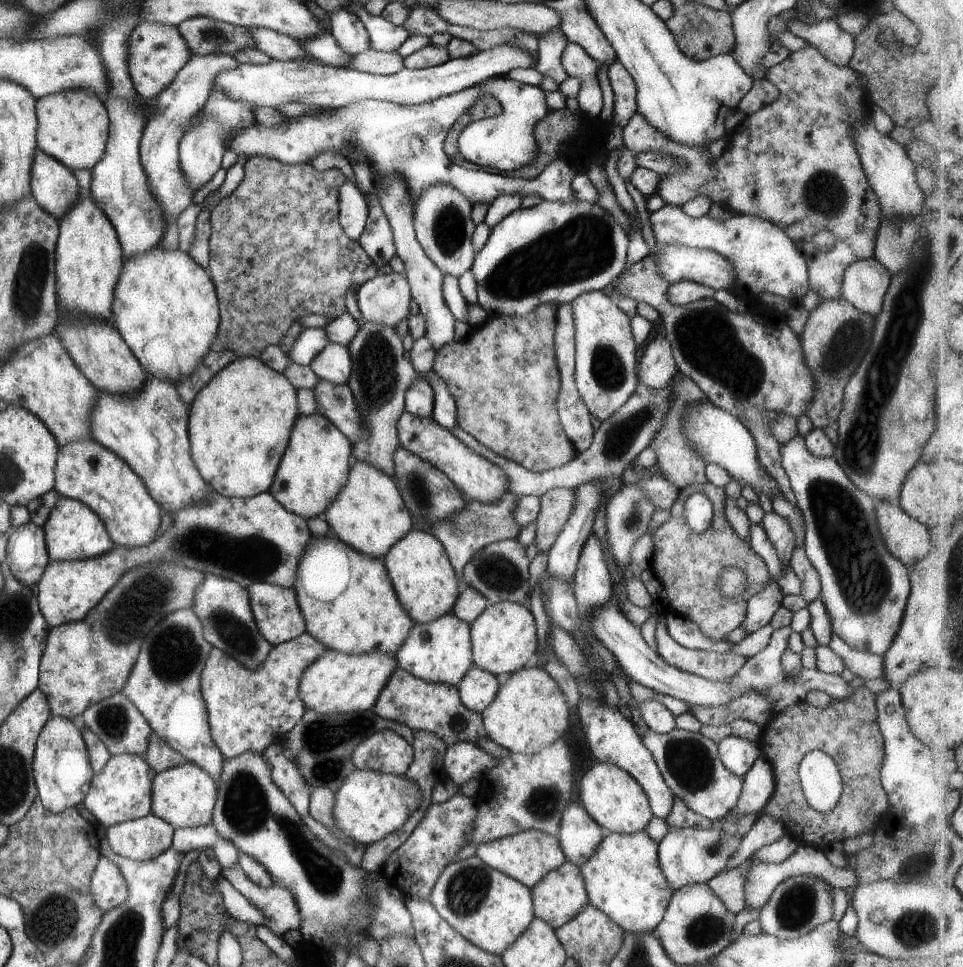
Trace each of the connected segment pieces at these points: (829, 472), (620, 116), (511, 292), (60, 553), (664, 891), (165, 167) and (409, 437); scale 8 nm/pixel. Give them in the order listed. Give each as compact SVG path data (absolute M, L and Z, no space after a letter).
M800 434L781 444L780 458L796 496L796 506L803 516L804 548L820 576L820 599L828 611L833 634L860 652L882 656L890 648L900 628L912 584L908 568L890 554L880 534L876 518L878 499L860 490L833 456L817 457L810 454Z
M618 60L609 66L607 76L613 90L615 108L611 121L623 129L636 109L637 86L632 75Z
M540 201L540 204L534 206L534 208L517 208L502 220L502 222L498 222L494 228L491 228L489 233L489 237L484 245L484 247L476 253L474 258L474 262L471 266L472 274L474 274L474 280L476 280L476 290L478 290L478 304L482 306L482 308L489 315L508 315L510 316L524 316L530 312L530 310L534 310L534 308L538 308L540 304L546 304L546 302L550 302L550 304L556 304L557 306L572 302L572 300L576 300L580 294L584 294L584 292L597 291L606 284L610 284L624 268L626 268L626 252L628 252L628 237L629 234L618 224L617 217L621 215L618 211L614 213L611 211L607 211L604 207L599 205L598 203L590 204L587 201L578 201L578 202L548 202L548 201Z
M61 497L52 508L43 527L48 554L52 561L86 560L92 556L100 556L116 546L110 540L104 522L89 506L74 499Z
M645 832L610 833L582 864L589 904L598 908L625 932L650 934L662 922L674 894L661 870L658 843Z
M219 51L210 54L192 54L192 58L184 64L176 74L176 78L162 90L158 95L158 104L146 124L140 142L140 160L142 168L148 178L148 188L152 196L162 204L164 208L164 220L166 220L166 232L162 240L158 242L158 248L164 250L178 250L180 244L180 234L178 234L178 215L182 214L190 203L192 203L193 190L188 184L180 160L178 160L178 148L180 139L184 136L186 126L190 120L204 108L209 92L214 86L214 80L220 72L228 72L238 68L241 62L228 54L220 54Z
M404 411L397 422L397 433L402 447L444 472L456 484L458 490L470 496L471 500L490 504L508 493L506 472L496 464L492 464L490 460L472 452L468 446L458 440L457 436L440 426L431 416L420 418Z

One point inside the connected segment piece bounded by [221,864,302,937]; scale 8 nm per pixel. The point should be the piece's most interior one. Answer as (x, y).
(279, 906)

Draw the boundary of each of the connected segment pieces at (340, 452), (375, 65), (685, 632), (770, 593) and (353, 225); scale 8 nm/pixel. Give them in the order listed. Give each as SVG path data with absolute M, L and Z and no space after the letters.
M322 414L301 415L282 455L280 466L274 475L269 491L288 512L308 520L312 516L322 516L330 502L344 488L354 458L350 440Z
M374 49L352 55L345 67L376 75L393 75L405 68L404 58L398 51L382 52Z
M673 613L668 615L667 631L680 646L687 649L726 653L734 648L732 642L726 642L726 640L714 642L706 638L694 622Z
M772 579L748 599L747 613L743 622L744 630L748 632L746 636L754 634L756 630L770 623L776 609L781 605L783 596L778 582Z
M346 179L340 186L339 221L344 234L352 240L359 240L365 227L368 203L354 180Z

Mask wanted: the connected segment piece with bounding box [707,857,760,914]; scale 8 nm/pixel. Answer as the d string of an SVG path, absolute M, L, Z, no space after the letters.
M749 857L742 864L738 864L730 870L722 871L707 882L710 890L722 900L722 904L726 906L726 910L730 914L738 914L745 909L744 884L746 884L746 872L756 862L760 862L760 860Z

